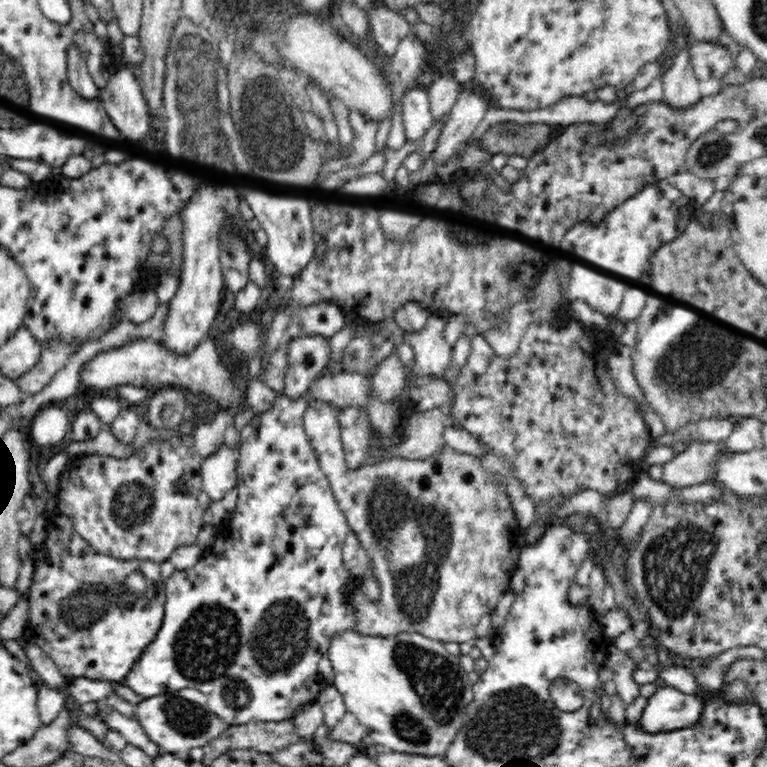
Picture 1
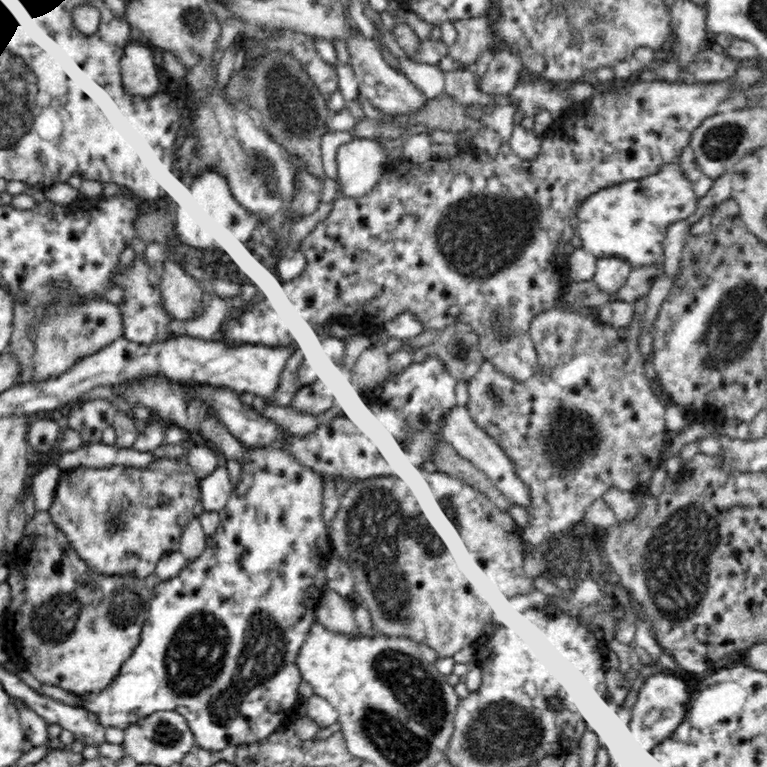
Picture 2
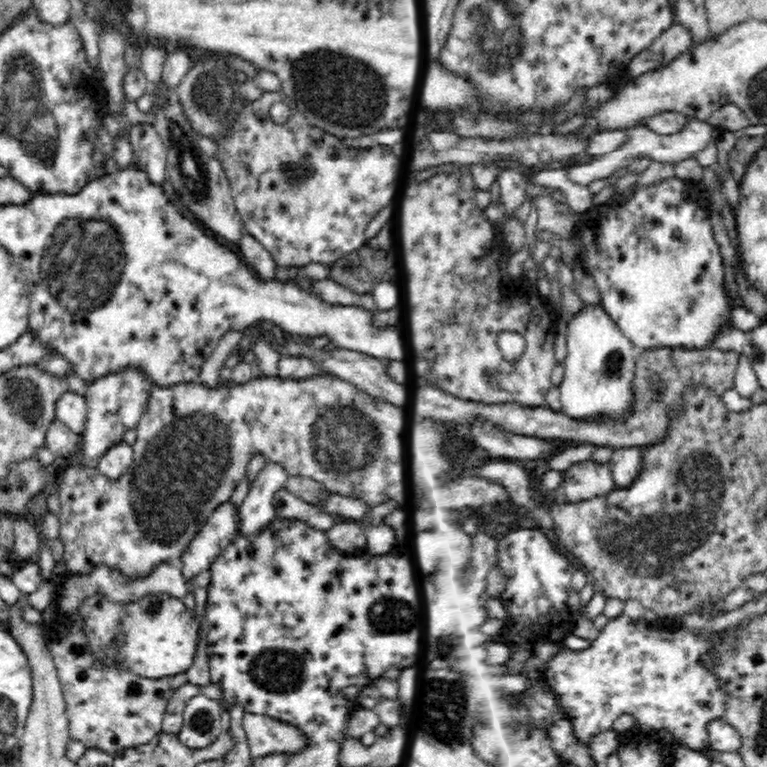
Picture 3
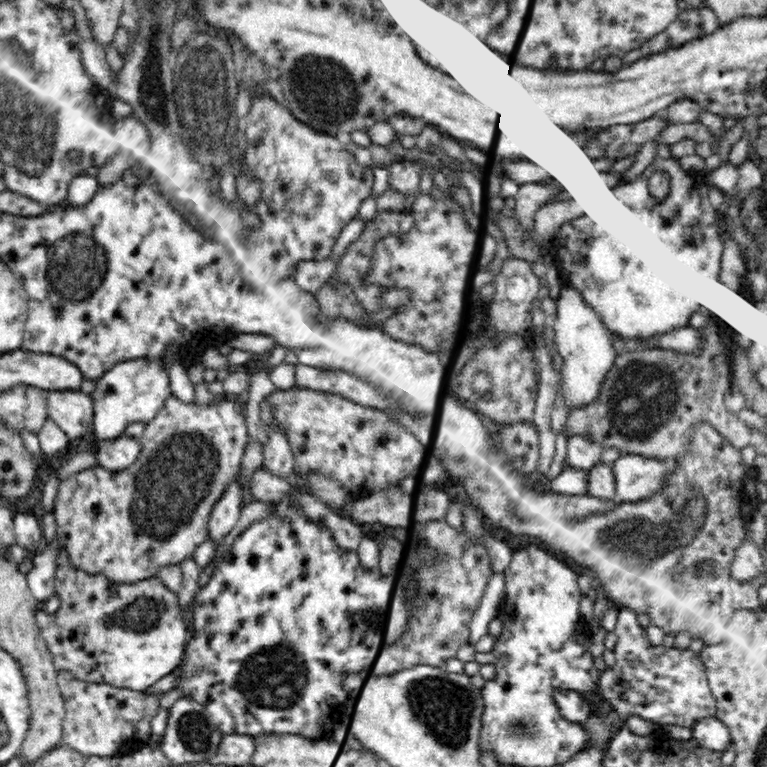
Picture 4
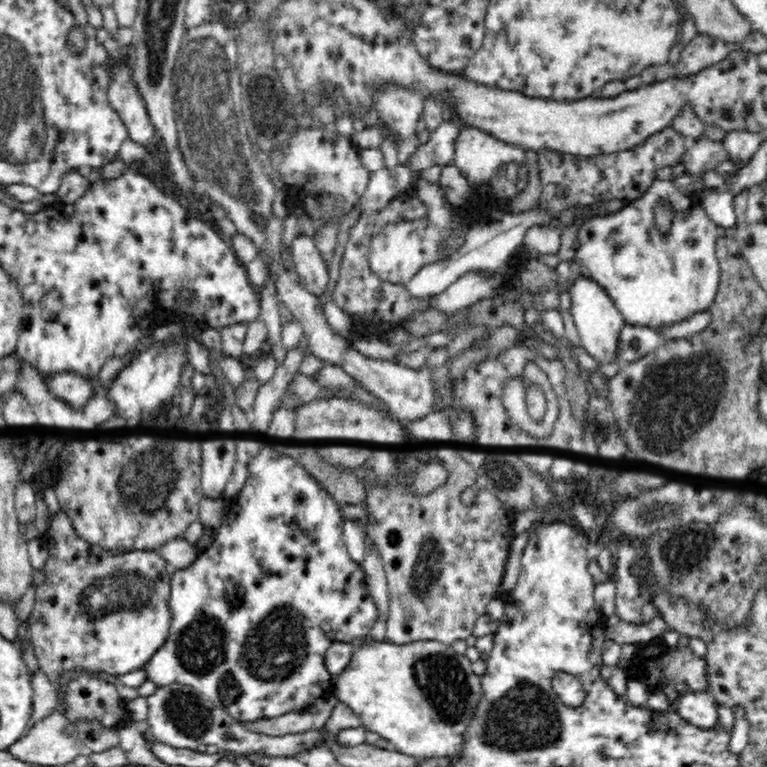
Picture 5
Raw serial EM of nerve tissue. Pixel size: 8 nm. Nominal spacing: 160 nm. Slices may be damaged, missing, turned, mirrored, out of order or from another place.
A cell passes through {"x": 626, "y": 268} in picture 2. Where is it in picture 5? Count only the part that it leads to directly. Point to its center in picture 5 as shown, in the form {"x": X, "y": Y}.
{"x": 599, "y": 324}

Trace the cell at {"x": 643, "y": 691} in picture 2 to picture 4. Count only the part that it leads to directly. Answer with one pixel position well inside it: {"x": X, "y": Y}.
{"x": 714, "y": 734}

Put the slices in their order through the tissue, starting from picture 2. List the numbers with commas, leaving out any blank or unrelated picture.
2, 1, 5, 4, 3

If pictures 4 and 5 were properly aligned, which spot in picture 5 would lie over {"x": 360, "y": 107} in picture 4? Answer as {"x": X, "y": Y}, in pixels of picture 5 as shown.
{"x": 362, "y": 106}

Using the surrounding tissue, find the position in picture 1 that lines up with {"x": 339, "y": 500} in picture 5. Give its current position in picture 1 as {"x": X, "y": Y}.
{"x": 340, "y": 506}

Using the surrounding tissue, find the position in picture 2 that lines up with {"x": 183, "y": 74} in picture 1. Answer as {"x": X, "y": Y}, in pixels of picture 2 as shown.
{"x": 197, "y": 51}

